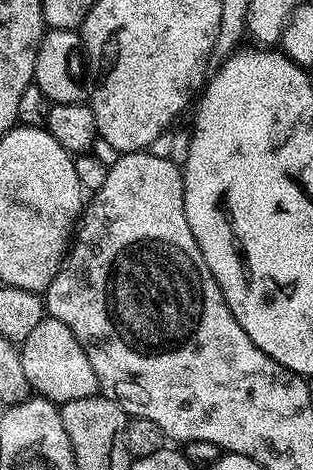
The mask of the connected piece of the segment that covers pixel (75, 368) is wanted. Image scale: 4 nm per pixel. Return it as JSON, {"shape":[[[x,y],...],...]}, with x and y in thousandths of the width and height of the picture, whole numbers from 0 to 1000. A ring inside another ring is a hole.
{"shape":[[[157,672],[137,674],[115,700],[64,730],[64,743],[77,800],[89,800],[89,817],[112,840],[195,860],[217,851],[294,847],[316,836],[307,791],[294,791],[294,774],[281,774],[281,757],[268,757],[268,740],[256,740],[256,723],[230,715],[217,689],[192,689],[192,681]]]}

